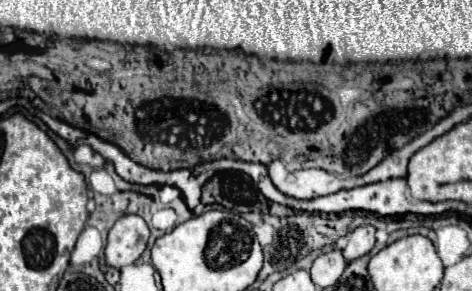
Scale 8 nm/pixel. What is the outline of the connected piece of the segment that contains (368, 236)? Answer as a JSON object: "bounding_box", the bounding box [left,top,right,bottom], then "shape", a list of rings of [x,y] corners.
{"bounding_box":[344,224,376,262],"shape":[[[366,224],[366,226],[360,226],[360,228],[356,228],[356,230],[352,232],[352,240],[350,240],[348,246],[344,248],[344,258],[346,258],[346,262],[360,258],[360,256],[368,254],[368,252],[374,248],[374,244],[376,244],[374,232],[376,232],[376,228],[374,228],[374,226],[368,226],[368,224]]]}

